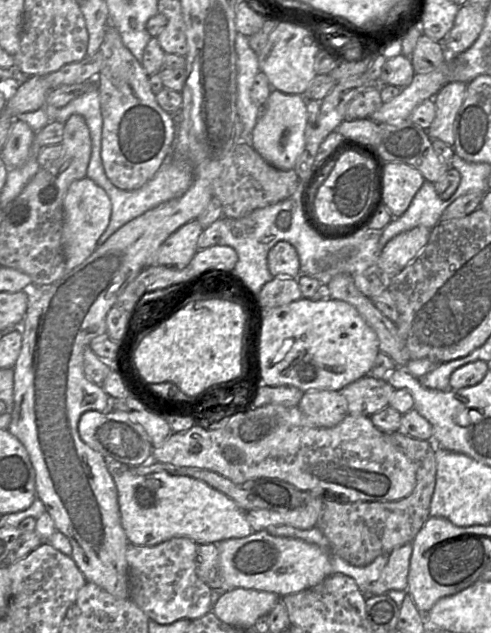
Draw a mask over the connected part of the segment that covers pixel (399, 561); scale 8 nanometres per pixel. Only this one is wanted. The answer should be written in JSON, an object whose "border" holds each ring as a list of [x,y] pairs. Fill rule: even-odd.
{"border":[[[412,543],[394,549],[388,555],[388,562],[379,579],[370,585],[370,592],[366,597],[386,594],[393,589],[407,592],[412,551]]]}

